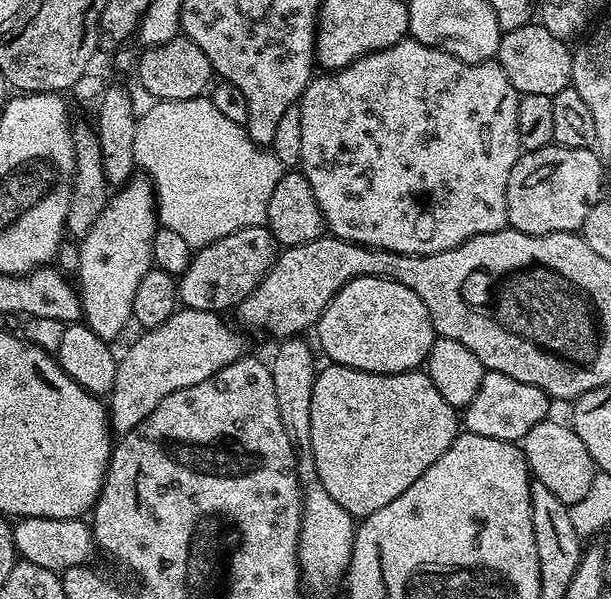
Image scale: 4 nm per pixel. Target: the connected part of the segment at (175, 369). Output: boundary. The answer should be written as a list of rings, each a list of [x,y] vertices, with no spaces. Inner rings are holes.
[[[179,307],[172,318],[168,318],[168,322],[145,329],[141,333],[142,337],[126,353],[121,353],[117,361],[115,384],[108,395],[108,419],[111,433],[115,437],[121,438],[129,434],[145,416],[156,410],[156,406],[160,406],[160,402],[164,402],[164,398],[168,398],[168,394],[196,386],[196,382],[204,382],[204,378],[212,378],[212,374],[224,370],[224,366],[242,359],[247,351],[246,344],[242,341],[243,333],[237,327],[229,328],[222,320],[225,319],[216,312]]]

